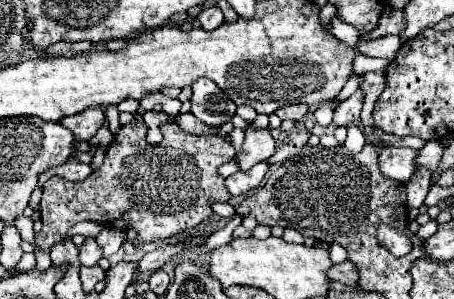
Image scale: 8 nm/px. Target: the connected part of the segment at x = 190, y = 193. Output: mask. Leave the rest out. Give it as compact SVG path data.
M131 121L129 125L121 127L117 133L117 141L113 141L105 153L105 161L99 171L91 173L83 181L67 181L61 177L51 177L43 185L43 199L41 199L41 221L43 229L37 233L37 247L49 251L53 243L63 241L69 229L79 221L97 221L105 227L115 229L137 229L139 241L165 241L181 231L189 231L211 217L211 205L217 201L229 201L231 195L223 185L223 177L217 175L217 167L227 163L235 157L235 149L219 135L191 135L183 131L175 121L161 125L163 143L149 145L145 141L147 125L143 121Z

